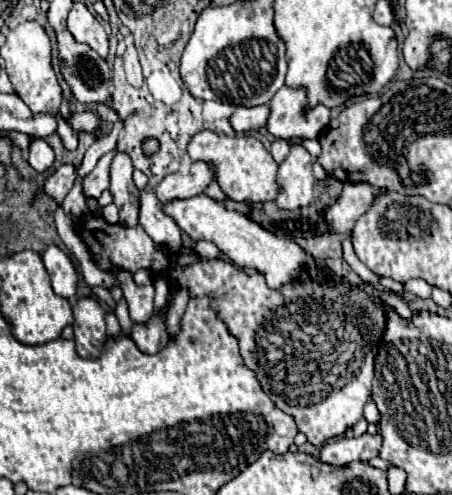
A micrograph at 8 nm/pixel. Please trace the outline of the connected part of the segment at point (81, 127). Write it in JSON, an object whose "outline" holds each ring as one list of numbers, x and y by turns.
{"outline":[[81,111,81,113,71,113,67,117,67,123,73,127,75,133,83,131,83,133,93,133,101,127,101,119,97,113,93,111]]}

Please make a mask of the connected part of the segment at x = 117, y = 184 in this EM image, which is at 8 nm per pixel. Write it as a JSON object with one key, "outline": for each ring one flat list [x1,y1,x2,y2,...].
{"outline":[[117,153,111,163,111,195,113,203,119,209,119,223,133,227,139,221,139,189,133,179,133,165,125,153]]}

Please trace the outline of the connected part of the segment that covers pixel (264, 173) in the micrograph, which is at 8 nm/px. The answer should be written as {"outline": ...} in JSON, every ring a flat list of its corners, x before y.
{"outline":[[199,131,189,143,189,157,193,161,209,161,217,171,217,183,233,201,265,201,277,199,279,185,277,185,277,163,265,151,261,141,251,135,237,135,225,137,213,131]]}

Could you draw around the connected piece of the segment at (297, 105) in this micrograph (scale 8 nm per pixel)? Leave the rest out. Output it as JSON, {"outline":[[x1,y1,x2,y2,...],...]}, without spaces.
{"outline":[[281,87,273,99,269,101,269,119,267,119,267,131,273,137,279,139,293,139,293,137,303,137,303,139,317,139,319,133,327,127,331,115,327,107,315,107,313,111,305,111,305,91,293,91,289,87]]}

